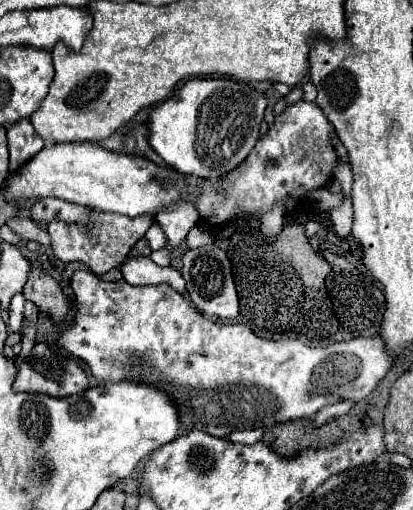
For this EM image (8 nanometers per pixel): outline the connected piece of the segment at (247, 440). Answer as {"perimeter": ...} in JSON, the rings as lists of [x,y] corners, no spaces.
{"perimeter":[[[255,428],[255,430],[235,430],[235,434],[229,434],[231,442],[239,442],[239,444],[253,444],[257,440],[261,440],[263,430]]]}

